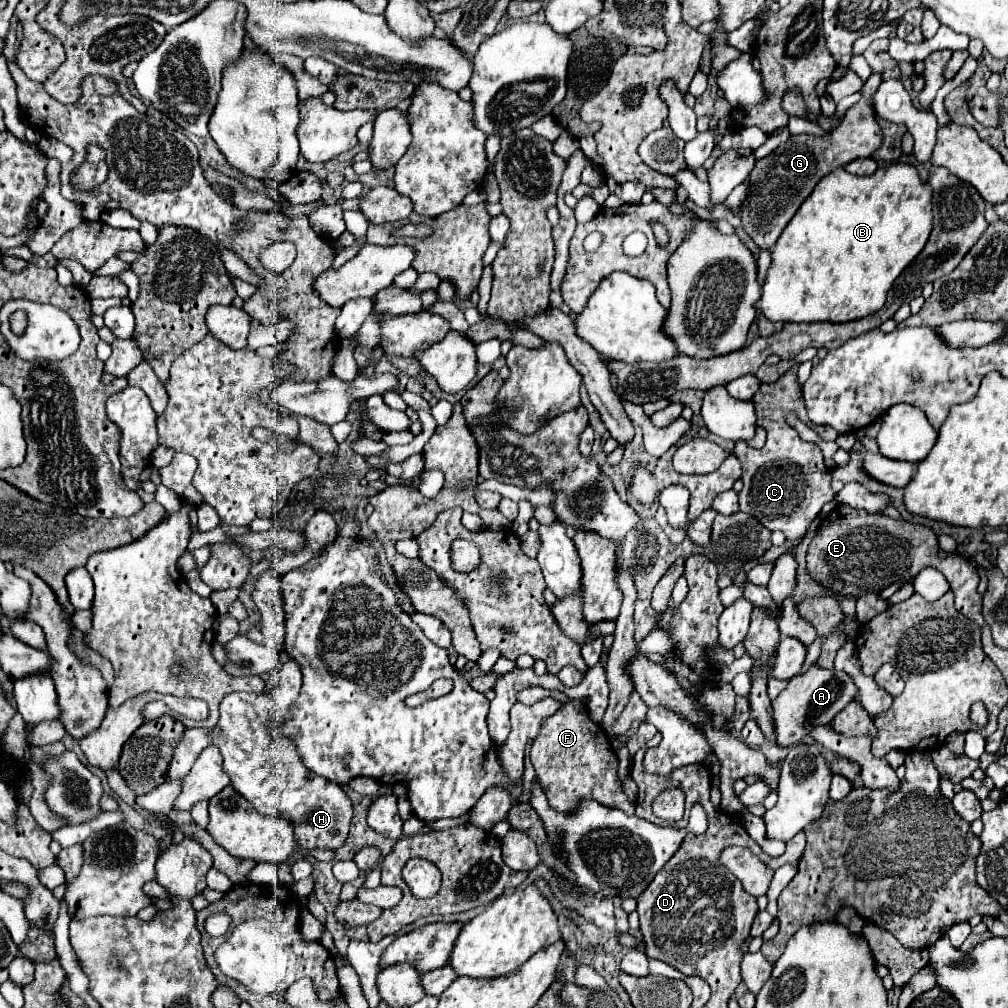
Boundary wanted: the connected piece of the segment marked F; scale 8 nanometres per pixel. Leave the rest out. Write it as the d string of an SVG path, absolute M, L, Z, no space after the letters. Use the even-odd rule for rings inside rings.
M526 688L518 692L518 702L530 706L542 698L558 698L562 706L556 714L542 720L542 728L532 742L530 760L534 764L536 776L542 782L542 788L548 796L548 804L554 810L574 812L582 800L596 800L608 808L620 808L626 814L634 814L634 804L626 798L622 782L618 780L618 758L612 752L610 740L604 734L604 728L594 724L588 718L586 706L578 700L570 700L564 694L552 694L544 688Z

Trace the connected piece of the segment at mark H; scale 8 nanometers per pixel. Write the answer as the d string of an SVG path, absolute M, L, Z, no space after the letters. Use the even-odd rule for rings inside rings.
M294 660L282 666L279 677L279 687L272 696L268 692L260 696L252 696L248 692L228 694L220 704L220 722L212 730L210 738L224 756L222 768L230 778L230 786L244 796L258 814L288 818L294 826L296 842L304 848L336 850L348 838L352 802L338 784L322 776L314 776L314 772L302 764L292 742L282 738L272 742L268 736L268 720L274 720L274 716L280 720L302 686L302 674Z

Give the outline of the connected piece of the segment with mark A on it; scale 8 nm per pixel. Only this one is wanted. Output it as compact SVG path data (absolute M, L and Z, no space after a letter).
M816 664L802 676L794 676L788 680L786 690L772 700L774 706L774 742L780 748L788 748L794 744L800 744L808 738L808 734L818 728L832 722L832 718L854 700L858 694L852 678L846 672L838 670L824 670Z

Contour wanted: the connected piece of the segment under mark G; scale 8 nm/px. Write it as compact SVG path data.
M862 98L858 104L854 104L846 112L846 118L840 122L840 126L826 136L812 136L812 134L790 136L788 142L780 144L766 158L756 160L748 176L750 182L748 196L740 206L740 220L744 232L752 238L752 242L760 250L770 250L778 240L780 232L796 214L796 210L802 206L802 202L812 194L814 186L826 174L830 174L834 168L846 166L856 158L872 156L872 152L880 146L880 142L882 142L882 132L878 122L874 120L872 102L868 98Z

